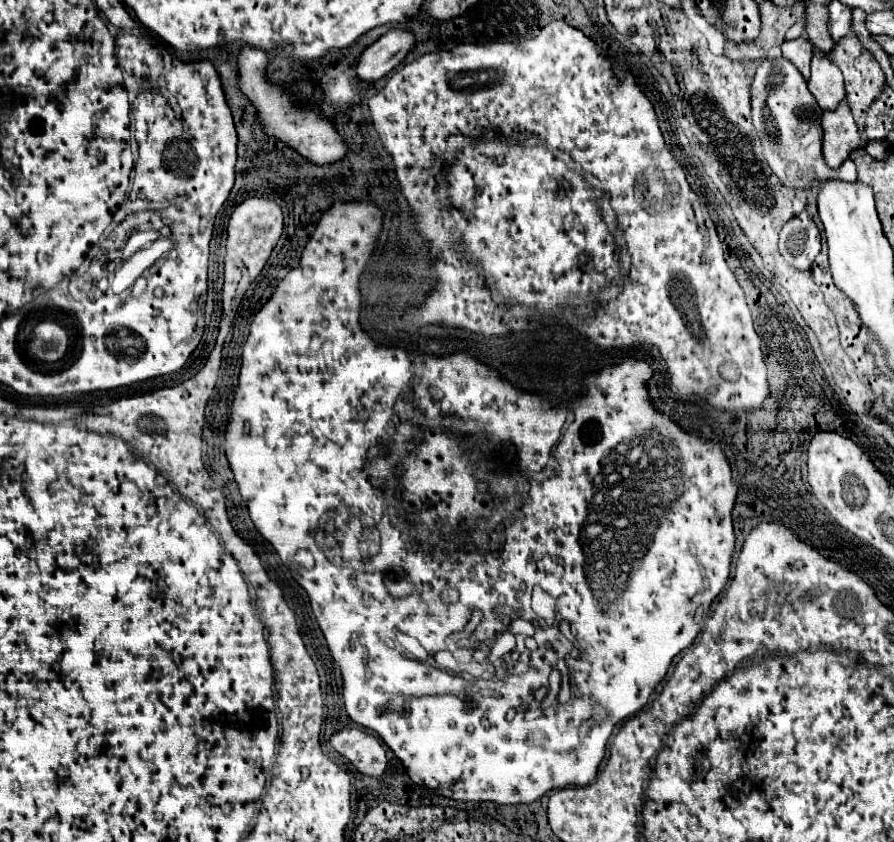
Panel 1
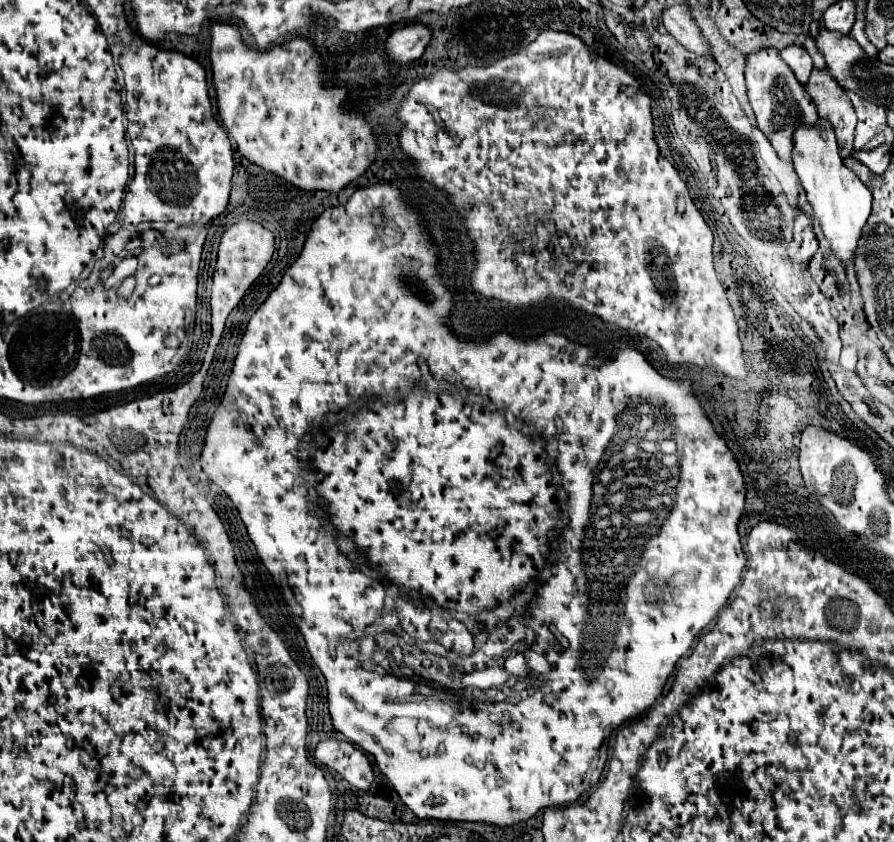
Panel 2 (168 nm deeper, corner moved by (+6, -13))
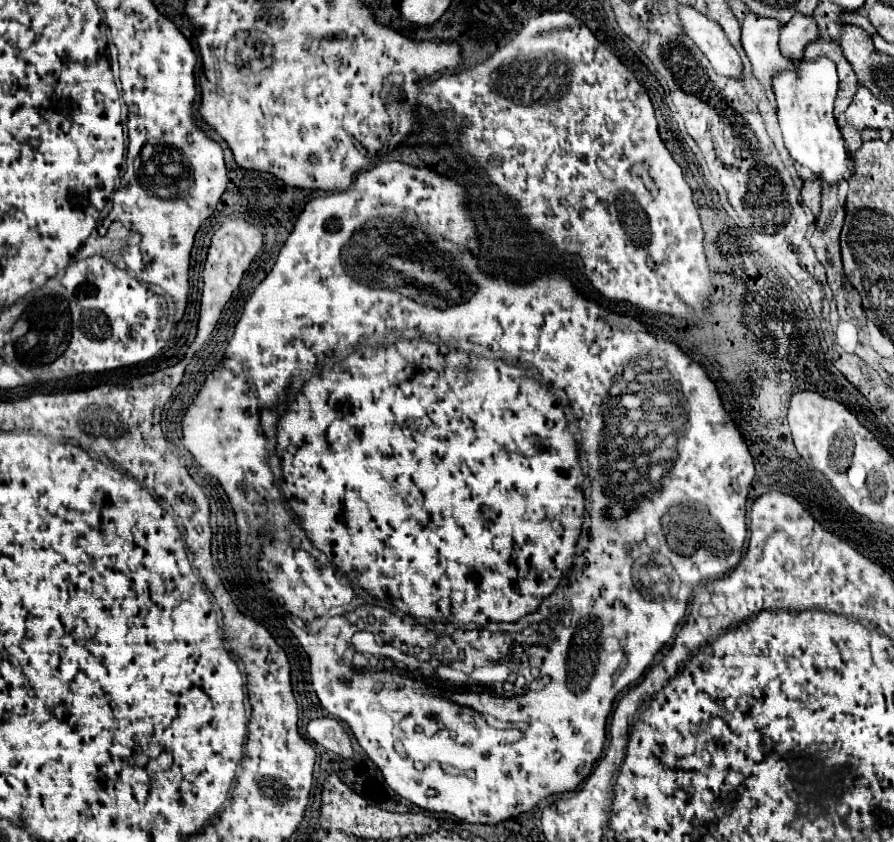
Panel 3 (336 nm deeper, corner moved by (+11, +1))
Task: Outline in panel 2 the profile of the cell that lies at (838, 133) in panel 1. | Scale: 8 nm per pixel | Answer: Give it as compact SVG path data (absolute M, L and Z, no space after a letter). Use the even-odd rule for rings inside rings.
M813 70L807 84L807 92L819 110L819 118L829 120L829 124L833 126L841 157L843 158L843 155L844 158L850 157L853 152L855 110L845 90L827 70ZM849 149L851 153L847 156Z

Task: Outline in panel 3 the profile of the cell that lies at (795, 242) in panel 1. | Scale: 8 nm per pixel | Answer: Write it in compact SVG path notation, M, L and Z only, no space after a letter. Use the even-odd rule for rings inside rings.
M806 178L802 188L802 202L812 210L814 216L820 214L820 196L822 196L822 184L816 178Z

